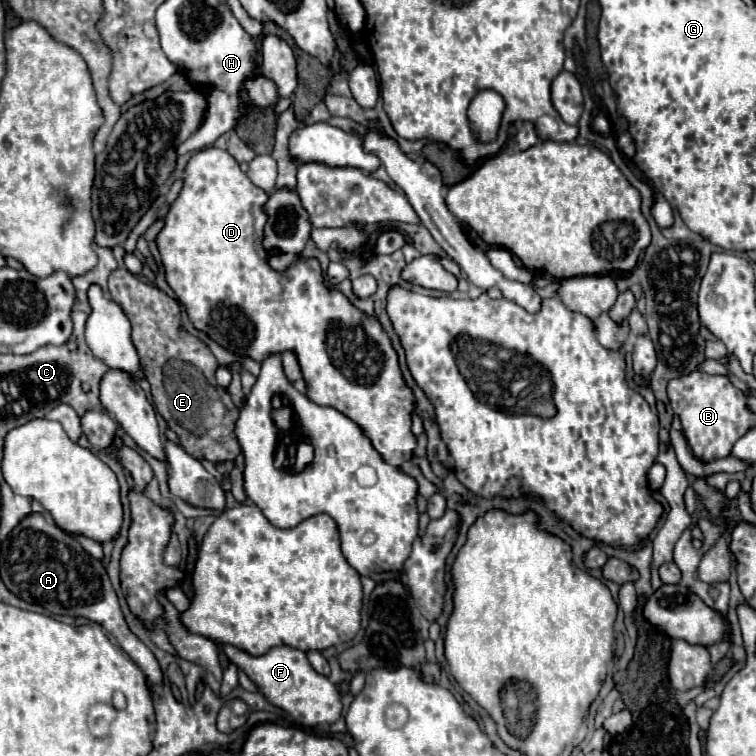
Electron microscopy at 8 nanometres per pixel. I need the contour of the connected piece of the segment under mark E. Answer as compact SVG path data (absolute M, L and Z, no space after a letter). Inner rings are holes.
M124 267L112 271L108 289L112 299L128 313L132 323L132 341L140 355L142 371L152 385L154 405L166 419L168 427L178 435L184 451L196 459L208 459L212 463L234 461L240 453L240 443L234 433L238 409L228 391L216 383L214 373L218 369L218 361L208 345L184 331L178 301L168 297L164 291L146 285ZM168 361L186 363L172 363L164 381L164 363Z

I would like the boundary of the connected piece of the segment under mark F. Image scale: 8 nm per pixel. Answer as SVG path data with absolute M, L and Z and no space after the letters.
M222 645L222 649L228 655L228 659L236 667L240 667L258 685L258 689L264 693L264 697L272 705L290 713L296 723L300 723L304 727L316 727L322 723L338 721L340 711L342 711L340 693L338 693L336 685L330 683L328 677L314 671L314 667L306 659L304 651L282 645L282 647L272 647L268 653L254 657L232 645Z

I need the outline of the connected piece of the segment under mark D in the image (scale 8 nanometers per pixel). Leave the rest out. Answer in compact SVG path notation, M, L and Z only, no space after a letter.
M216 147L196 151L184 169L184 187L172 203L166 225L156 239L168 285L184 303L194 327L208 333L222 347L256 361L262 361L270 353L292 349L302 367L310 401L332 407L352 419L386 463L398 467L410 461L416 447L416 437L410 431L414 395L400 375L398 357L388 335L376 317L364 315L342 293L324 285L324 275L316 259L300 259L282 273L268 267L266 251L262 249L262 205L266 199L268 193L252 185L230 153Z

